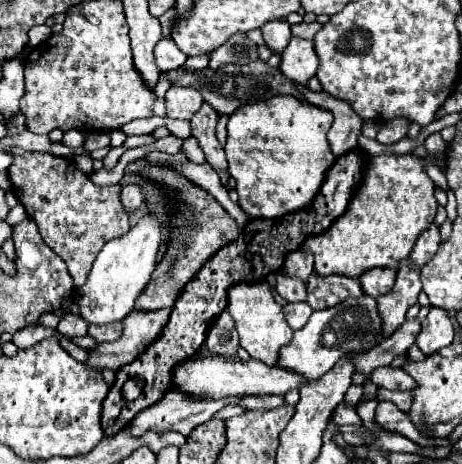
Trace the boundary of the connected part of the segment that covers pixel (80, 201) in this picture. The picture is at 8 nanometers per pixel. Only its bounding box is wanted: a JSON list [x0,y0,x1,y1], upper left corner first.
[7,147,131,289]

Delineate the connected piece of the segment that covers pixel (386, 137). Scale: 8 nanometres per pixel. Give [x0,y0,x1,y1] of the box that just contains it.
[377,117,413,145]

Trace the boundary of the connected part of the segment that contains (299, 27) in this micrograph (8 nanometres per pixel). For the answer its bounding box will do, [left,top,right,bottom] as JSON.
[291,21,321,39]

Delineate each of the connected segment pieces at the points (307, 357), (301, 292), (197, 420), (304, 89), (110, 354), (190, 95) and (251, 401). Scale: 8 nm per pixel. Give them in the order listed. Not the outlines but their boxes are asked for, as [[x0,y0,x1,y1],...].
[[279,293,381,379],[277,275,305,303],[129,389,243,435],[297,85,363,157],[87,309,171,371],[167,87,203,119],[239,395,285,409]]

